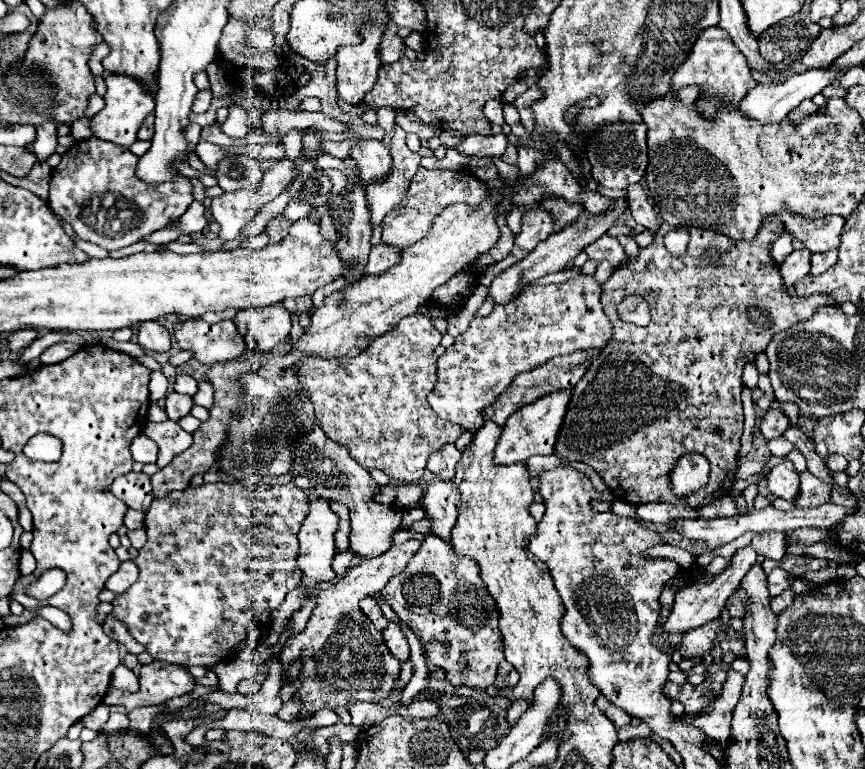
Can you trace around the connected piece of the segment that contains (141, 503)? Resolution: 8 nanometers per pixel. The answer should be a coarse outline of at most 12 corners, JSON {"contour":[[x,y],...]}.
{"contour":[[146,473],[118,477],[110,491],[130,509],[146,511],[152,485]]}

